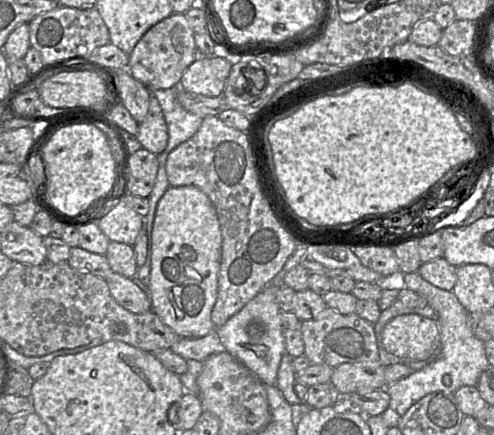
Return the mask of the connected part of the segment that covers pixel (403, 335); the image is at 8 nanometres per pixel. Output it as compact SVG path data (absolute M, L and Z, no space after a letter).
M418 314L399 315L384 327L380 344L403 361L426 360L440 346L438 322Z

